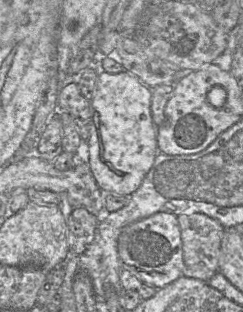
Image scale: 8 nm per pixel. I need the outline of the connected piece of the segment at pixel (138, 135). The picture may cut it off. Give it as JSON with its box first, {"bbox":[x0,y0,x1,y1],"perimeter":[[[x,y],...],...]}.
{"bbox":[88,69,159,196],"perimeter":[[[99,69],[97,89],[91,100],[92,129],[88,140],[88,163],[98,186],[115,194],[130,196],[142,184],[159,153],[157,127],[152,119],[153,89],[135,76],[123,71],[111,74]]]}

